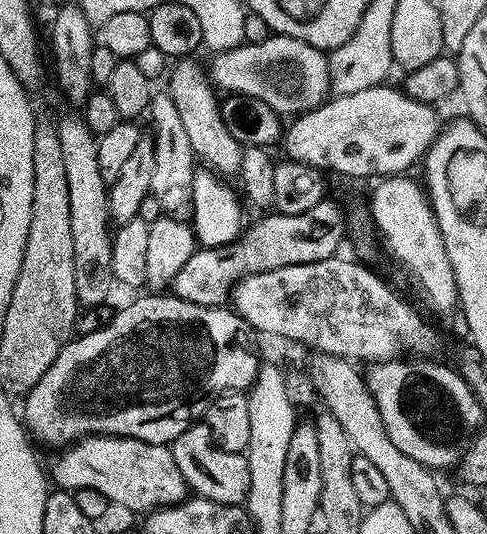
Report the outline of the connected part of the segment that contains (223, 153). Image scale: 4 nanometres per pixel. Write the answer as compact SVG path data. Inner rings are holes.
M190 56L172 63L173 71L169 74L167 85L168 94L179 110L179 117L183 120L184 129L188 133L196 157L206 167L212 168L222 176L236 175L241 169L243 147L240 142L234 140L231 132L227 132L227 124L223 124L221 115L218 91L209 80L206 67L200 66L197 60L196 57Z

